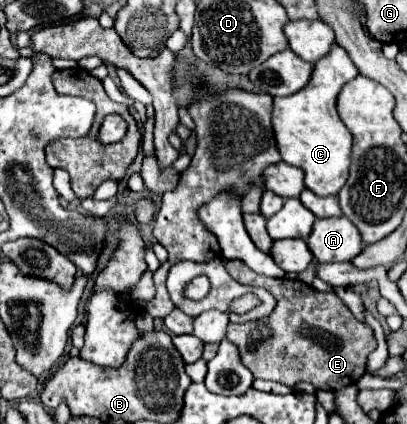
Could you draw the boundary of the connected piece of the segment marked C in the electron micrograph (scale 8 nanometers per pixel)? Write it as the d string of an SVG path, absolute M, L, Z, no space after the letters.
M332 44L330 52L314 64L314 72L308 84L286 98L274 98L272 130L276 132L276 146L286 164L304 170L304 184L318 196L336 196L348 178L352 134L342 124L336 112L336 96L340 88L358 76L356 66L348 58L348 52Z

